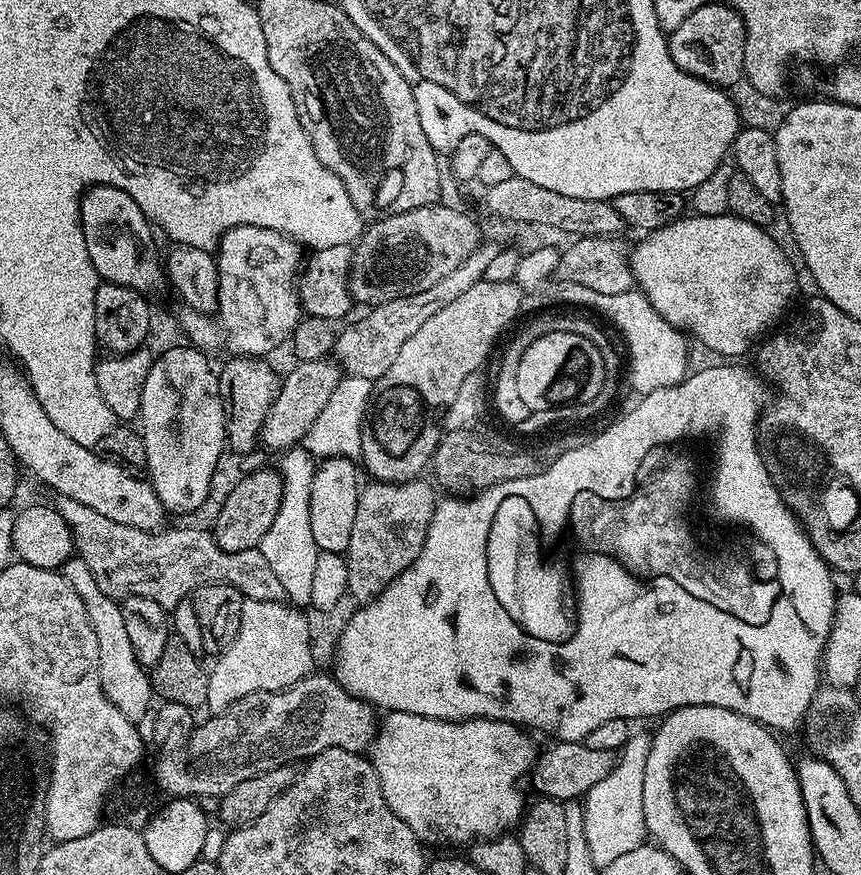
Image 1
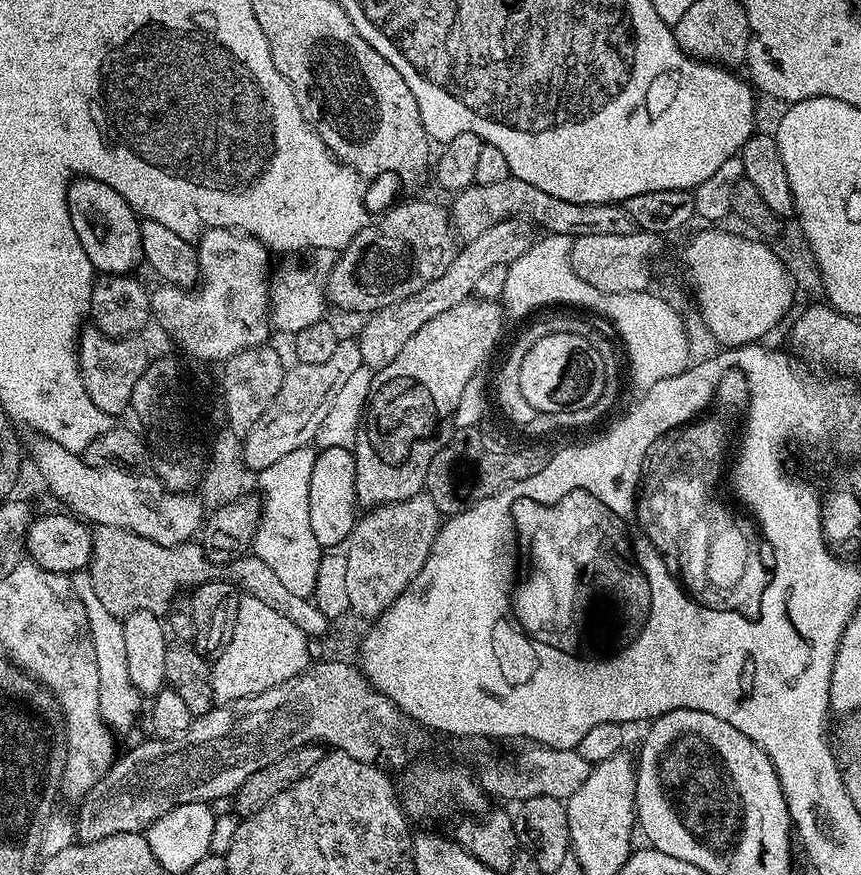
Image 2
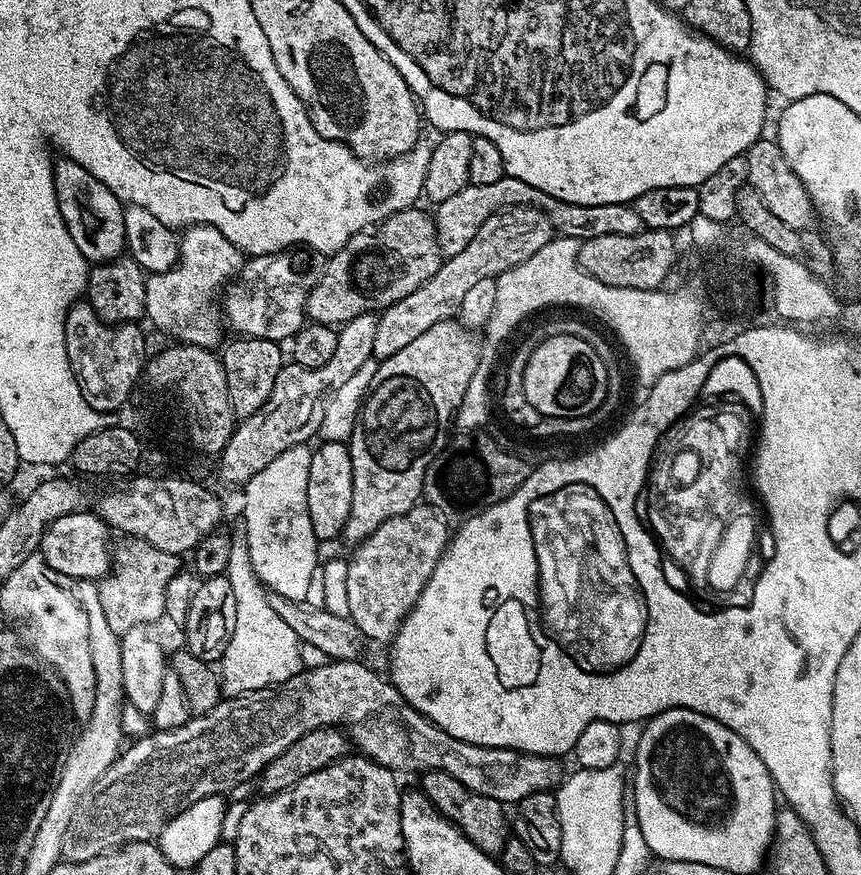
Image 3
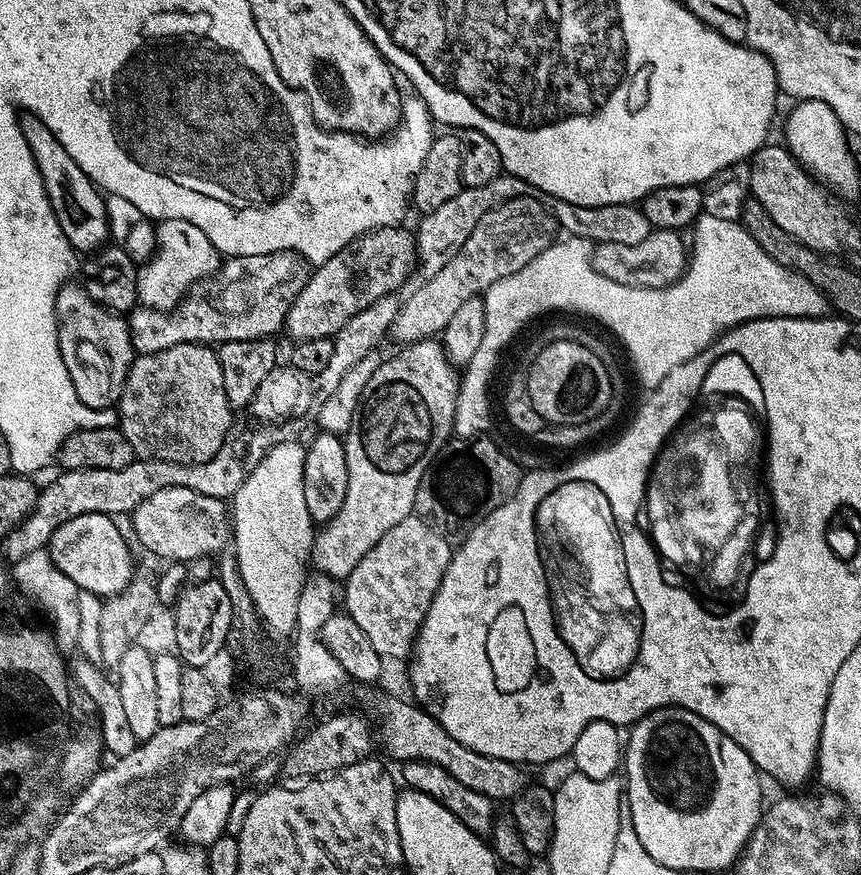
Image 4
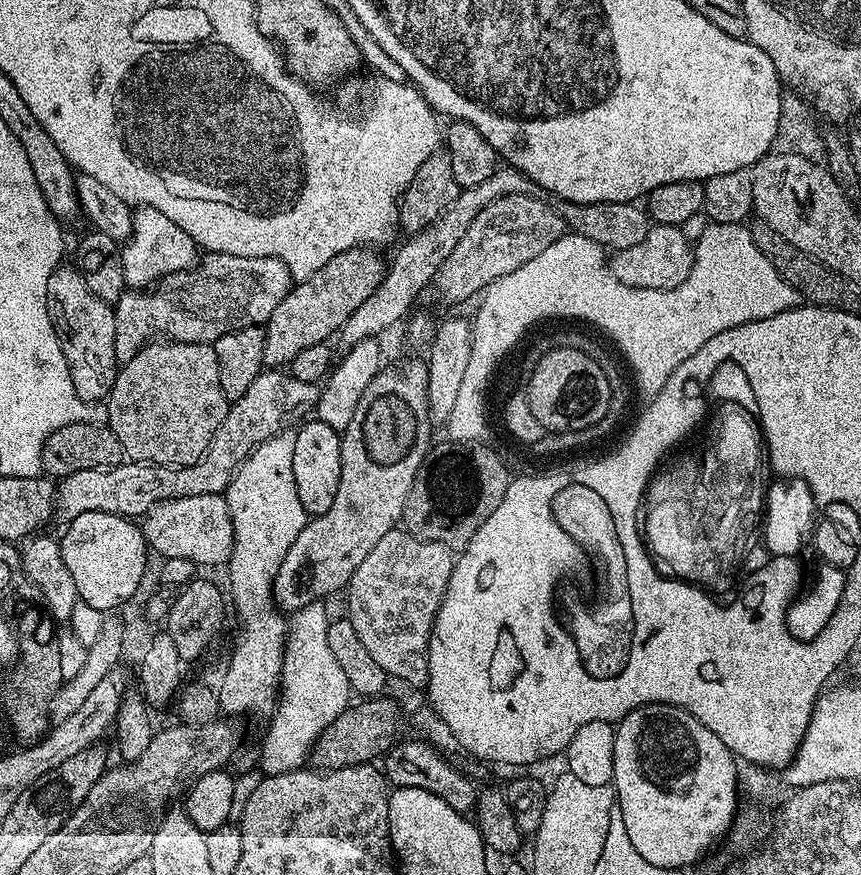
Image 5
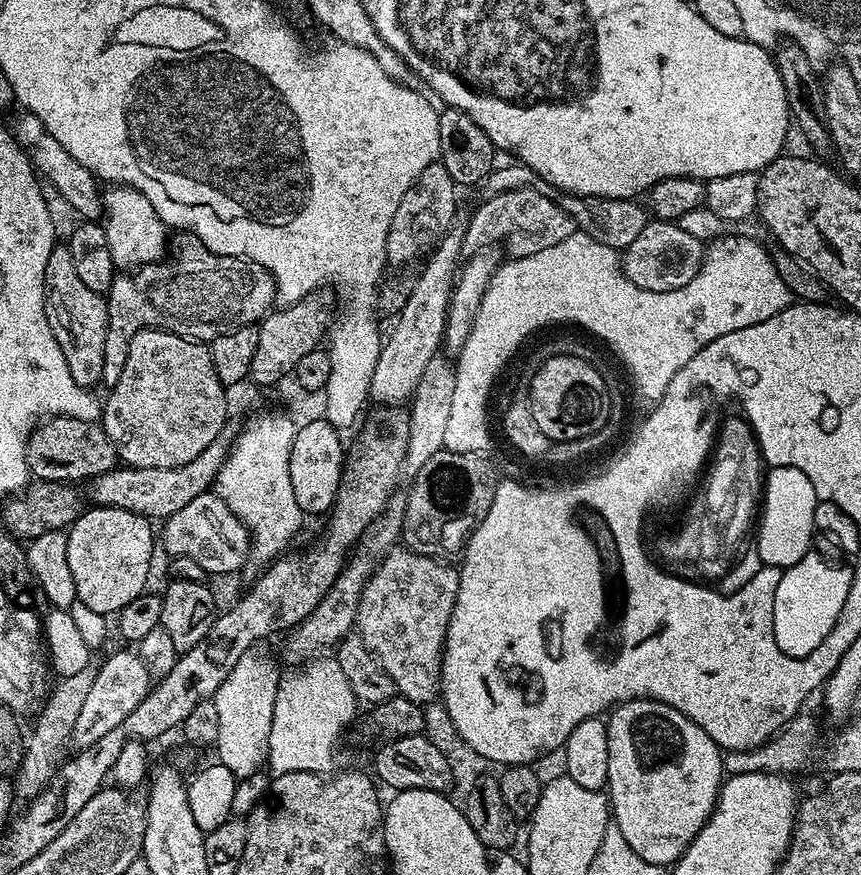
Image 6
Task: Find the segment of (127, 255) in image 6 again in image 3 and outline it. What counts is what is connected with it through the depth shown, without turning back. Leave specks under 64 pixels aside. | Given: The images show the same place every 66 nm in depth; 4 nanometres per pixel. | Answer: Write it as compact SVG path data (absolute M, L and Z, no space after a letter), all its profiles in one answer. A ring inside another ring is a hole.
M205 224L185 227L179 233L178 241L180 259L176 265L165 272L153 272L144 281L144 316L158 331L173 336L173 341L212 350L217 347L216 343L221 343L221 321L217 309L216 312L212 309L212 303L215 300L217 303L222 289L239 273L246 256L221 232L214 230L214 226Z

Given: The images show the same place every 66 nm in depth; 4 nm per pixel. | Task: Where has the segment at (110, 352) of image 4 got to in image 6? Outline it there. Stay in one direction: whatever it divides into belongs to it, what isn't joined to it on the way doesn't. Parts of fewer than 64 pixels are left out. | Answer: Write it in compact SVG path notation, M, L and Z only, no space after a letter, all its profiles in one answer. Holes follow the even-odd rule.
M57 246L46 261L44 313L62 350L62 358L66 358L66 366L70 366L74 382L78 382L80 388L95 389L95 384L102 381L102 366L106 358L108 301L78 278L78 270L74 270L74 254L70 254L66 246Z

